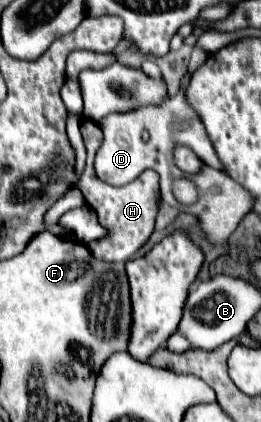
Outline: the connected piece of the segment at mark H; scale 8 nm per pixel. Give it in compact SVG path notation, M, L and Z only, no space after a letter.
M83 120L80 126L82 137L84 137L84 145L88 151L88 159L86 159L86 169L80 177L80 189L84 193L86 203L94 209L98 215L98 223L108 229L110 236L105 236L93 243L93 247L88 247L98 260L116 263L127 262L134 257L134 253L148 241L148 237L154 231L154 219L156 219L156 193L158 193L158 173L148 169L142 171L140 177L136 177L132 183L122 185L122 187L114 187L104 183L102 179L96 179L96 171L94 171L94 155L100 149L100 139L104 139L100 131L100 127L92 121Z

